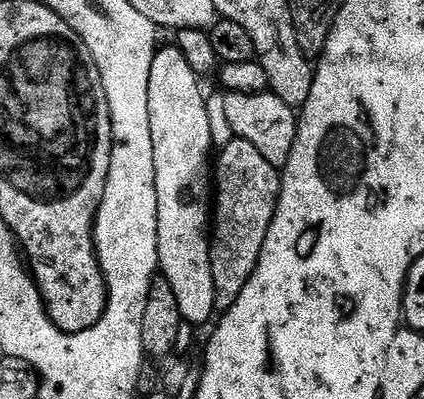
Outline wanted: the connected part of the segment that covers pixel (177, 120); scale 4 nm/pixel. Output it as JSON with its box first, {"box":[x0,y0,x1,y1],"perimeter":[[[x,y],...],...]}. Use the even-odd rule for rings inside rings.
{"box":[148,47,216,326],"perimeter":[[[177,47],[165,49],[159,48],[155,52],[152,59],[152,71],[148,75],[148,119],[152,127],[152,159],[156,163],[156,211],[153,216],[158,220],[158,226],[154,229],[152,234],[153,240],[156,242],[156,260],[157,268],[160,270],[161,276],[168,283],[168,287],[172,287],[172,292],[176,294],[176,303],[180,307],[180,315],[183,322],[187,326],[202,325],[210,316],[215,316],[216,310],[214,304],[216,303],[216,291],[212,283],[212,263],[210,262],[210,237],[208,236],[208,226],[212,221],[212,132],[209,130],[208,111],[206,110],[206,97],[202,89],[198,86],[200,83],[199,76],[194,74],[194,71],[188,65],[187,59]]]}

